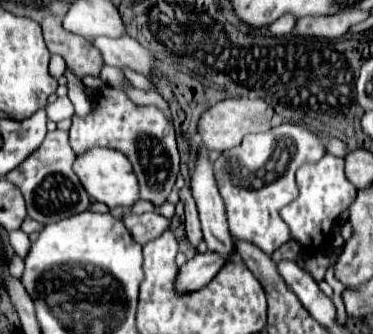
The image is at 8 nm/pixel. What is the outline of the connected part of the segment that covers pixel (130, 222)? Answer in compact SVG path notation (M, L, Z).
M144 212L140 216L136 214L124 214L124 224L132 238L140 244L146 244L150 240L156 240L160 234L170 230L170 218L162 216L160 212Z

